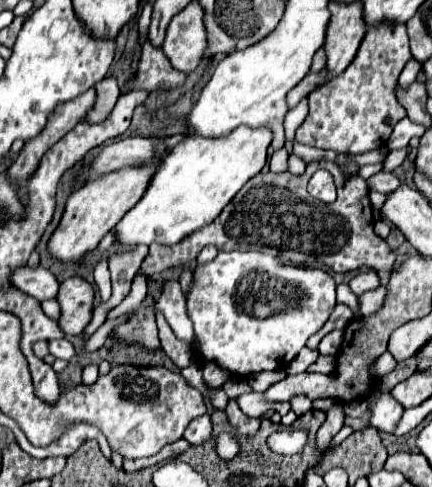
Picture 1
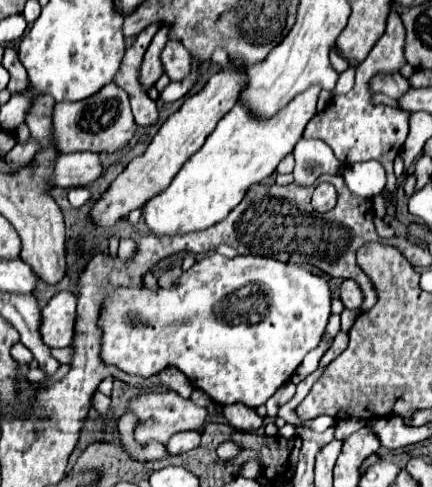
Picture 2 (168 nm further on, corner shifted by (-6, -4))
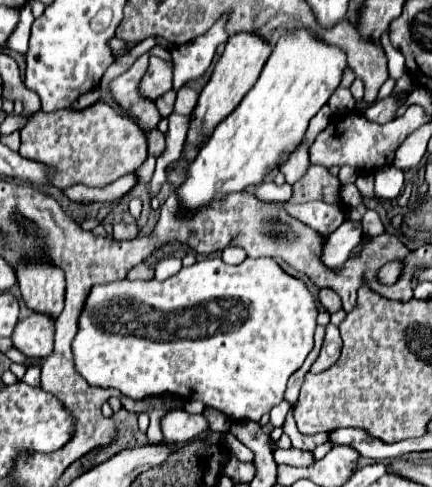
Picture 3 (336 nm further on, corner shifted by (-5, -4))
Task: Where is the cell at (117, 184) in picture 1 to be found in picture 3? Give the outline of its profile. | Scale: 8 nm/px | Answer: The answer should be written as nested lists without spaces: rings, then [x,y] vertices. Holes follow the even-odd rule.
[[[233,35],[233,37],[229,37],[225,51],[215,65],[209,83],[201,91],[197,107],[191,113],[187,143],[201,145],[203,137],[211,135],[213,129],[217,127],[217,123],[221,123],[239,105],[239,101],[247,95],[247,91],[257,83],[261,69],[263,69],[265,61],[269,59],[271,51],[273,51],[271,45],[263,43],[263,39],[259,39],[259,35]]]

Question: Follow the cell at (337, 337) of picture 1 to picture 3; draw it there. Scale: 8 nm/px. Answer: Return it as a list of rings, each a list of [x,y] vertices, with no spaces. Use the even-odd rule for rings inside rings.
[[[327,325],[325,327],[325,339],[323,339],[323,347],[321,353],[317,357],[317,361],[311,365],[311,373],[321,373],[325,369],[329,369],[341,355],[341,335],[339,329],[335,325]]]

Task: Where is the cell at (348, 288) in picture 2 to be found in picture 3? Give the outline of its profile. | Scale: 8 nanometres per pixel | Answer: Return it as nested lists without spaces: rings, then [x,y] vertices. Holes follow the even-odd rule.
[[[321,289],[319,295],[317,295],[317,301],[323,305],[323,309],[325,309],[327,313],[335,313],[335,311],[341,309],[341,299],[339,299],[339,295],[337,295],[335,291],[331,291],[331,289]]]

